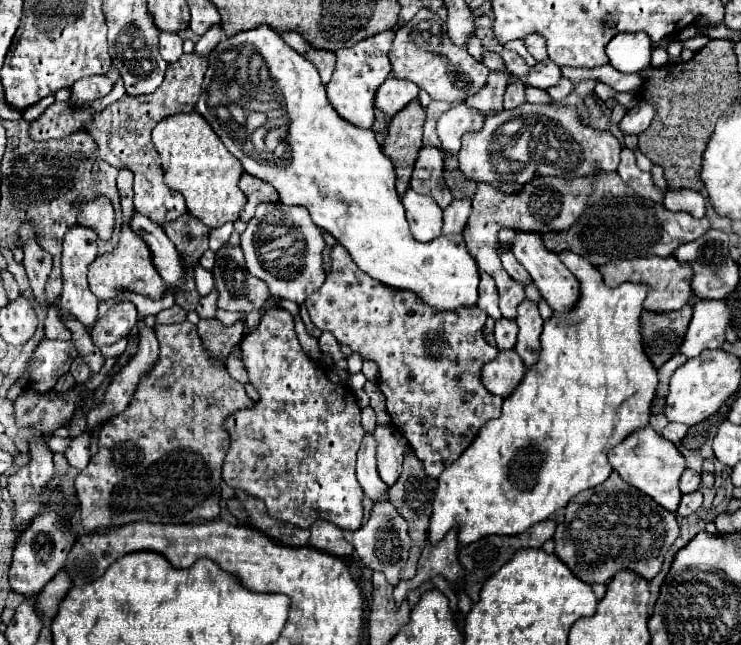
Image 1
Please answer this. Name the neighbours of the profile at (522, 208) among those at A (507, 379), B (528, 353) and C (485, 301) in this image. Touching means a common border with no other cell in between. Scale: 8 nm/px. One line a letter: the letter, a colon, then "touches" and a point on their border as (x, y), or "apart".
A: apart
B: touches (517, 308)
C: touches (496, 288)

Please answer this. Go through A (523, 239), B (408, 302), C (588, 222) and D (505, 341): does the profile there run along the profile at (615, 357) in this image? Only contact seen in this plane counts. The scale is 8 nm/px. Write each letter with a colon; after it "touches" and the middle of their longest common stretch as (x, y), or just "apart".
A: touches (576, 280)
B: touches (473, 440)
C: touches (580, 256)
D: apart

